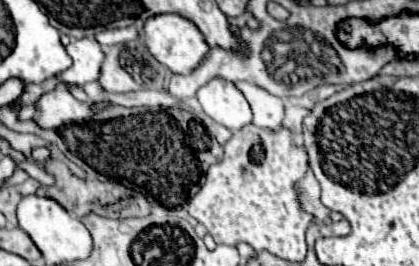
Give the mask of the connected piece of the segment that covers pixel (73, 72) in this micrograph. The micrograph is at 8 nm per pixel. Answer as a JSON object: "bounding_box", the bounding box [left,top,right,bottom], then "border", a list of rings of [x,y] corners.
{"bounding_box":[58,37,104,85],"border":[[[94,37],[70,41],[66,47],[66,53],[72,57],[72,67],[58,73],[58,85],[60,81],[72,83],[72,85],[84,85],[100,77],[104,53],[100,43]]]}

